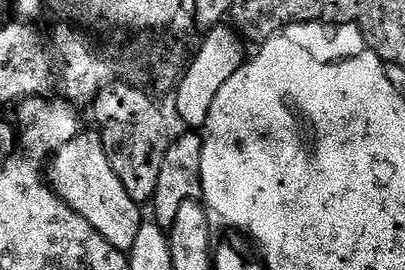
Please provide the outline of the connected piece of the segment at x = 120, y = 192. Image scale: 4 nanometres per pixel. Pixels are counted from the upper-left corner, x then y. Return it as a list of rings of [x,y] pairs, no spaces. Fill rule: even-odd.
[[[77,131],[73,140],[56,151],[46,176],[52,191],[59,194],[75,212],[82,214],[82,218],[86,218],[86,222],[90,222],[90,226],[94,226],[94,230],[110,242],[110,246],[125,254],[130,252],[138,230],[146,220],[140,217],[141,205],[136,204],[126,192],[126,186],[118,182],[118,174],[114,174],[114,166],[110,166],[110,158],[99,132]]]

